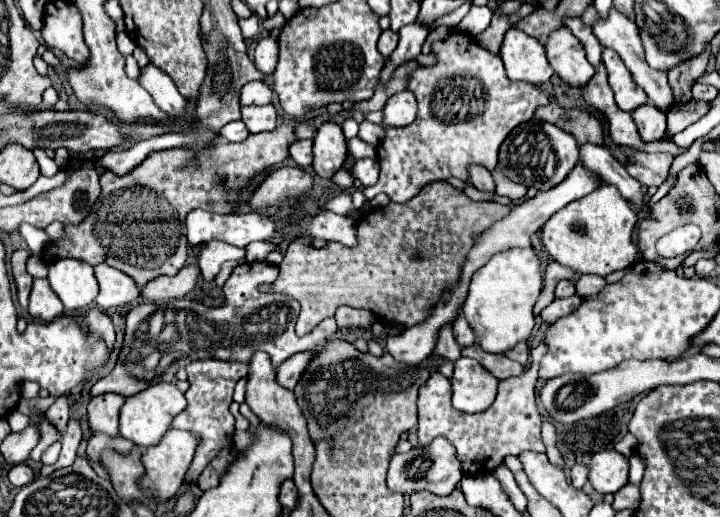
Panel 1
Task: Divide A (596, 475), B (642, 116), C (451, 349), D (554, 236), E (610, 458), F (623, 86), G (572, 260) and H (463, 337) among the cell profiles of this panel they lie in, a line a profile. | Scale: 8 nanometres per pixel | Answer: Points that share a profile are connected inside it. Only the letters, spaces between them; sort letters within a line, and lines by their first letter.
A E
B
C
D G
F
H

